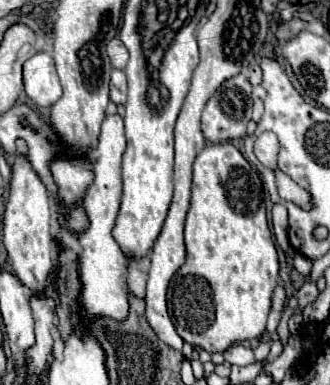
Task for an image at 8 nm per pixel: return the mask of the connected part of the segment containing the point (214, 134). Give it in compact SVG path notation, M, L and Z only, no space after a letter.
M243 74L225 80L203 110L201 128L205 138L211 142L243 138L251 120L251 106L249 80Z

